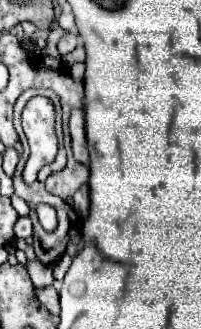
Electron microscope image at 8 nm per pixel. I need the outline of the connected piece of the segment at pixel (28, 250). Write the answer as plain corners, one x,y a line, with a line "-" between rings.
17,239
16,248
26,253
28,259
28,273
30,273
30,279
32,279
34,287
48,287
48,285
54,283
52,267
42,265
42,263
36,259
32,245
28,245
24,239

